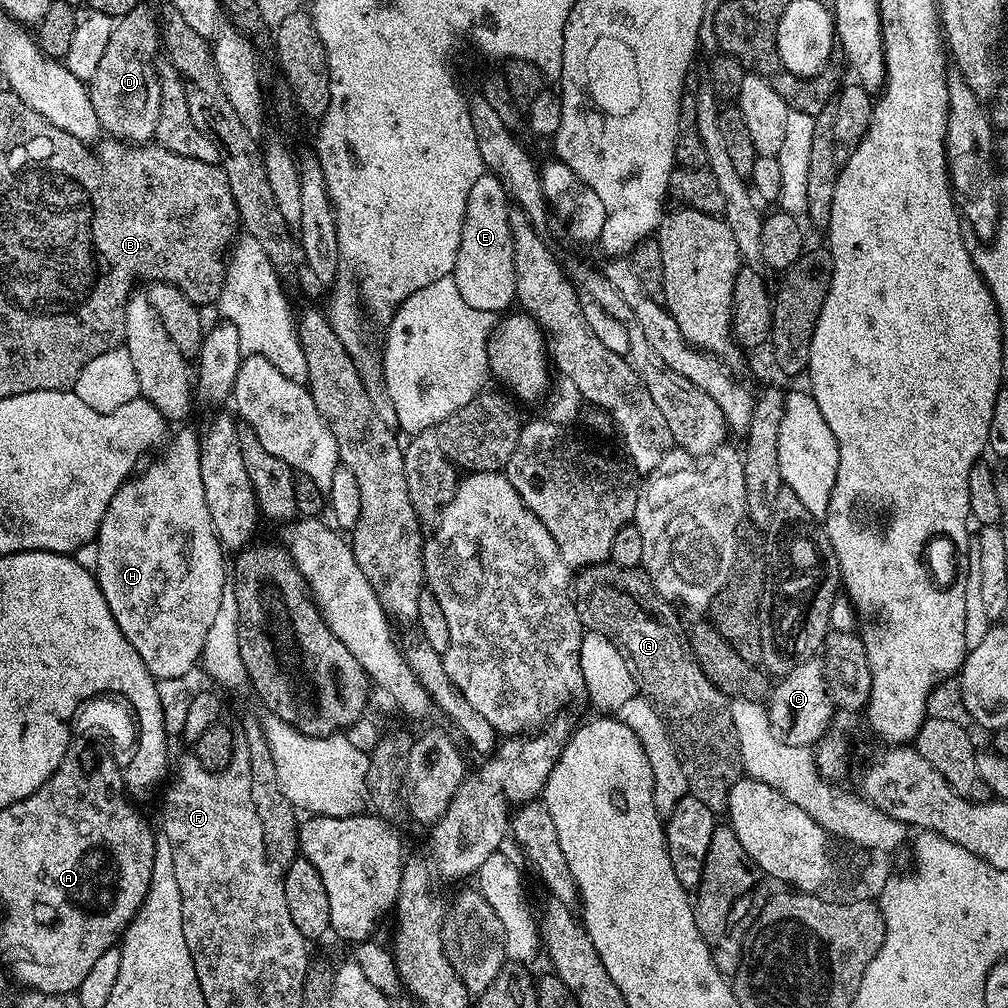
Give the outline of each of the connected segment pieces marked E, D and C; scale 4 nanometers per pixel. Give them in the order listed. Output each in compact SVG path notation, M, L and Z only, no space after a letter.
M482 175L478 182L474 182L474 186L470 186L466 214L462 222L462 238L451 278L454 286L458 286L458 294L462 294L462 299L469 306L474 306L474 310L504 314L513 307L516 299L514 242L509 211L508 189L497 176Z
M141 6L113 23L110 42L106 42L106 54L98 61L98 70L94 70L92 79L87 81L90 102L94 106L94 114L98 114L98 122L105 133L108 132L113 141L129 144L146 144L155 137L160 112L160 79L157 76L156 51L162 48L162 32L158 20Z
M813 658L794 666L786 675L771 685L766 699L766 719L774 734L787 746L812 746L824 739L829 731L834 705L828 694L828 681L824 678L824 665Z

